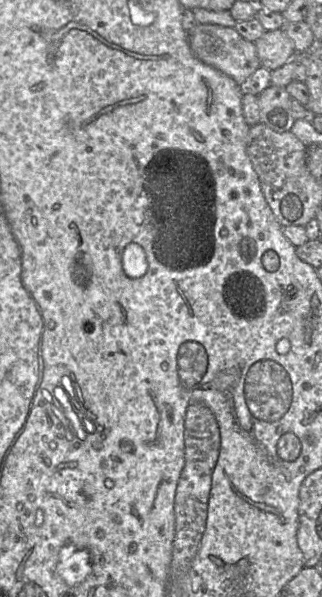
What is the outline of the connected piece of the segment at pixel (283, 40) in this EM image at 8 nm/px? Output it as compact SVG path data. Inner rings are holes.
M283 29L265 31L255 42L260 65L274 71L295 57L293 41Z

